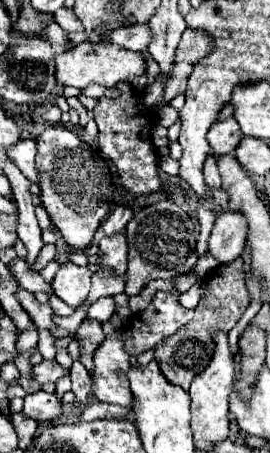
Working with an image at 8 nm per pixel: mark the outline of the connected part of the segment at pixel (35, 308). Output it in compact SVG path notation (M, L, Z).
M18 287L18 293L16 293L16 295L18 295L20 305L24 305L24 309L28 311L30 319L32 319L40 329L52 331L52 327L54 327L54 321L52 321L54 311L52 311L52 307L50 307L48 303L46 303L46 305L38 303L34 295L28 293L28 291L24 291L22 287Z

